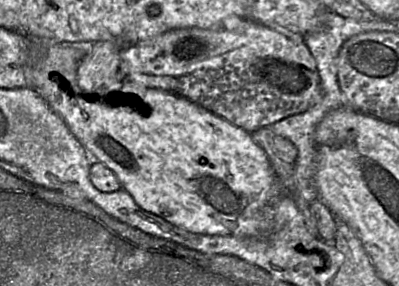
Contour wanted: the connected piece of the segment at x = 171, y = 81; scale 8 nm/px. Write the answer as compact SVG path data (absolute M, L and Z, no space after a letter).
M229 17L209 29L184 28L164 32L125 48L122 60L127 68L127 81L177 94L250 133L305 112L322 99L316 61L304 36L240 17Z

